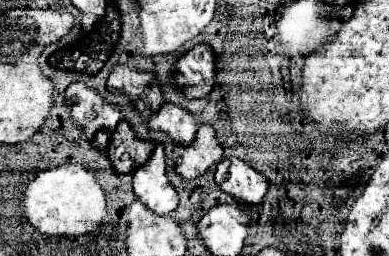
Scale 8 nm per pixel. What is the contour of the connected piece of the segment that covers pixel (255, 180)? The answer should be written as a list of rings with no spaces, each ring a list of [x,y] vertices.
[[[223,158],[217,164],[215,180],[223,192],[245,206],[259,204],[269,188],[269,180],[239,158]]]

